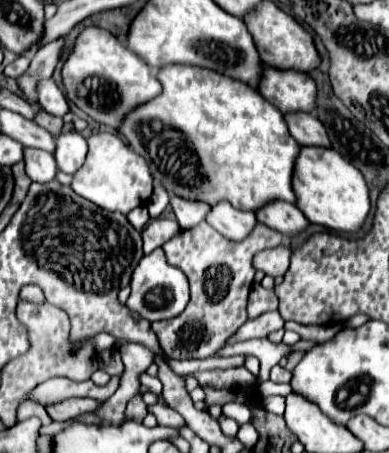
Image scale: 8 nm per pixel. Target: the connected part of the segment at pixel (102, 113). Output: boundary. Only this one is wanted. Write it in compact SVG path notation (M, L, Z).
M86 27L74 39L74 45L66 53L62 65L62 85L66 89L66 97L90 115L94 121L118 127L128 111L154 99L162 85L150 71L150 67L128 47L116 41L112 33L98 27Z

